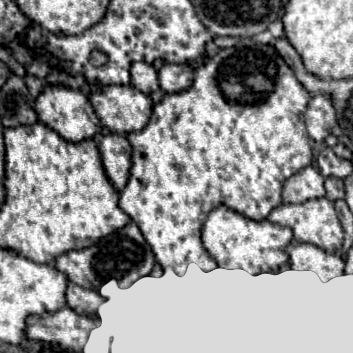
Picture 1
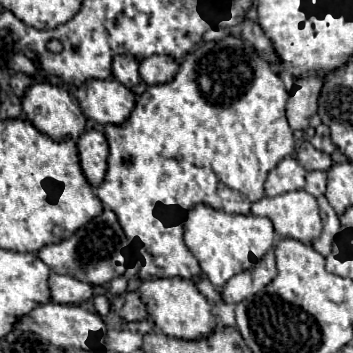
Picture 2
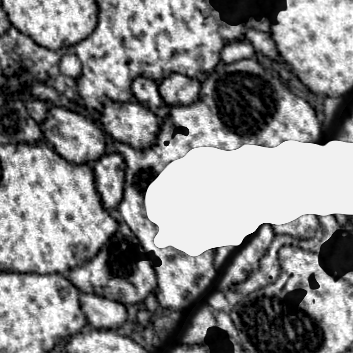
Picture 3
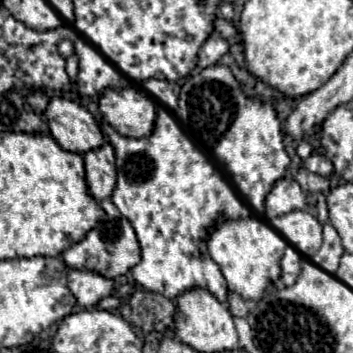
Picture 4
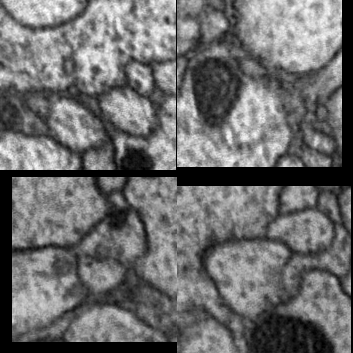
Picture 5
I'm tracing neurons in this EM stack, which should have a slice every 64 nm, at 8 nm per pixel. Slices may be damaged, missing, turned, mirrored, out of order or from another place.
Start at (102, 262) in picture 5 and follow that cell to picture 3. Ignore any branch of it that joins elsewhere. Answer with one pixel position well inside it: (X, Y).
(102, 313)

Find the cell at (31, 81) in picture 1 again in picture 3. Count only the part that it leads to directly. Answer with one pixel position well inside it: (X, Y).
(38, 109)

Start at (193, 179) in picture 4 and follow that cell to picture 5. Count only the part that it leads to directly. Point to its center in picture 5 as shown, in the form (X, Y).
(207, 158)

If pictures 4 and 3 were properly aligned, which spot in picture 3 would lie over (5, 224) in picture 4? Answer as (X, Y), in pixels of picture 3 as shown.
(15, 240)

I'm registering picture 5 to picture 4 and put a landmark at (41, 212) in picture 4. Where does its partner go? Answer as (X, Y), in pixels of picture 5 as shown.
(52, 204)

